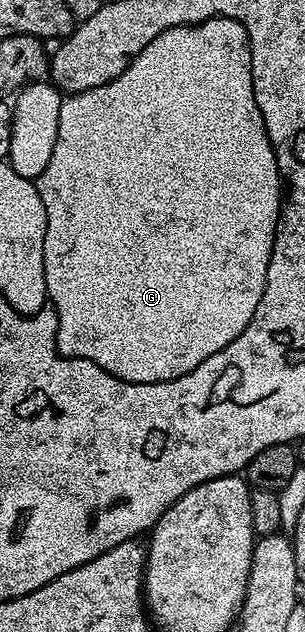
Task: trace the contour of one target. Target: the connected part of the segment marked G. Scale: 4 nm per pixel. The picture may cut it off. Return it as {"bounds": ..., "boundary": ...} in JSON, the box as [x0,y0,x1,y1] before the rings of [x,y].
{"bounds":[36,16,284,384],"boundary":[[[214,16],[199,24],[169,28],[164,34],[156,34],[156,38],[152,38],[152,42],[148,42],[148,46],[144,46],[112,82],[67,95],[60,106],[52,158],[36,179],[36,185],[47,211],[44,282],[49,307],[58,319],[56,346],[61,356],[96,362],[96,366],[129,384],[155,384],[175,380],[196,370],[200,362],[224,350],[228,342],[236,342],[236,338],[244,334],[244,326],[252,322],[256,306],[260,306],[274,235],[278,233],[284,211],[284,181],[260,106],[256,106],[252,54],[244,26],[227,16]]]}

